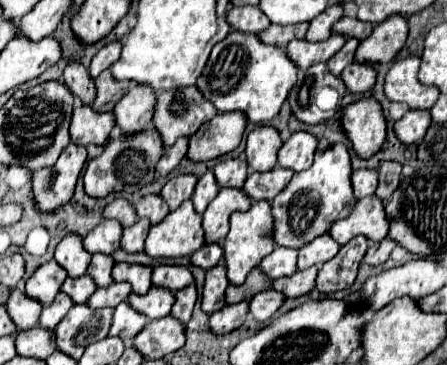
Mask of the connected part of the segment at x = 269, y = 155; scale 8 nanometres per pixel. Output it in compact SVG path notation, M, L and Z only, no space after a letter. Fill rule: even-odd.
M259 125L247 135L247 163L253 171L269 171L277 165L277 149L283 141L279 131L269 125Z

